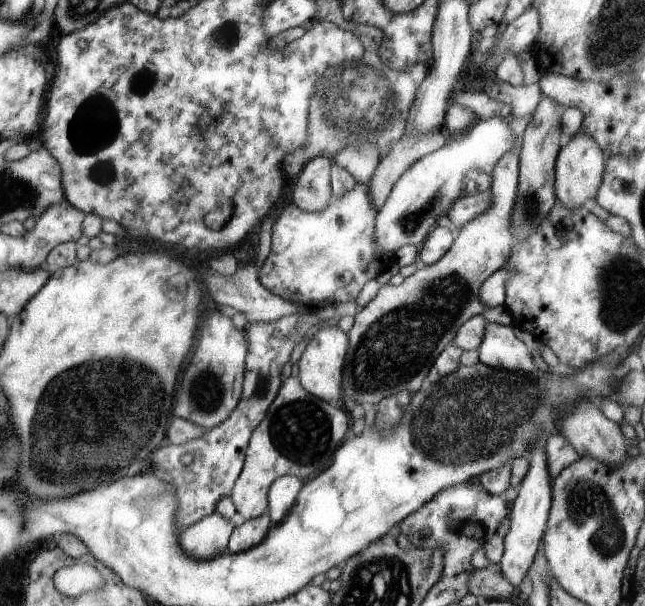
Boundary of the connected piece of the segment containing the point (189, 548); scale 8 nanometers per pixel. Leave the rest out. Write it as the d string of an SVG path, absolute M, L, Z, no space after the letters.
M214 511L180 530L179 543L187 556L197 559L214 558L228 550L228 541L234 527L230 519Z

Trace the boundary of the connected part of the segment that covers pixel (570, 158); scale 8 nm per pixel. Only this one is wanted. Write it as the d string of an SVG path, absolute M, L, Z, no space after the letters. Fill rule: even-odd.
M579 132L564 144L555 162L555 193L567 209L579 209L594 204L603 181L606 158L600 145L587 134Z

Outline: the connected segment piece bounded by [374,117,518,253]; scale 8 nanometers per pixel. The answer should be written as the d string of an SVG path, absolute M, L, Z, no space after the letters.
M504 117L480 119L467 131L449 136L447 143L442 148L413 162L396 181L384 206L377 212L374 236L378 248L386 253L391 253L410 244L420 246L428 233L437 225L439 218L446 215L453 202L466 193L465 183L468 171L491 174L498 159L515 145L517 138Z

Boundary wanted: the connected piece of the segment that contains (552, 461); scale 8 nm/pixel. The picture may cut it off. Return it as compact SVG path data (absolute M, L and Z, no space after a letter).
M554 432L544 442L545 453L548 457L548 470L553 481L564 470L581 456L570 444L570 441L560 432Z

